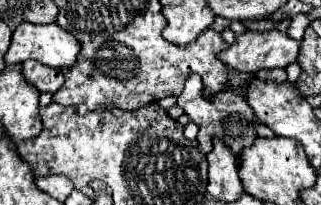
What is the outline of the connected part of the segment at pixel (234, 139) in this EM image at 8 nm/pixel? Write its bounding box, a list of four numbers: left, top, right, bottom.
[177,74,259,156]

